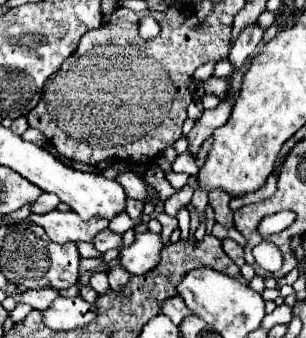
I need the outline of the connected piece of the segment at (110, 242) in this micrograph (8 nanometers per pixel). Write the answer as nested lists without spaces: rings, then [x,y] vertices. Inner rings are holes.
[[[109,229],[101,231],[99,237],[93,239],[93,247],[95,247],[99,253],[105,253],[105,251],[109,251],[109,249],[121,249],[121,245],[123,245],[123,243],[121,243],[121,235],[117,235],[117,233],[109,231]]]

